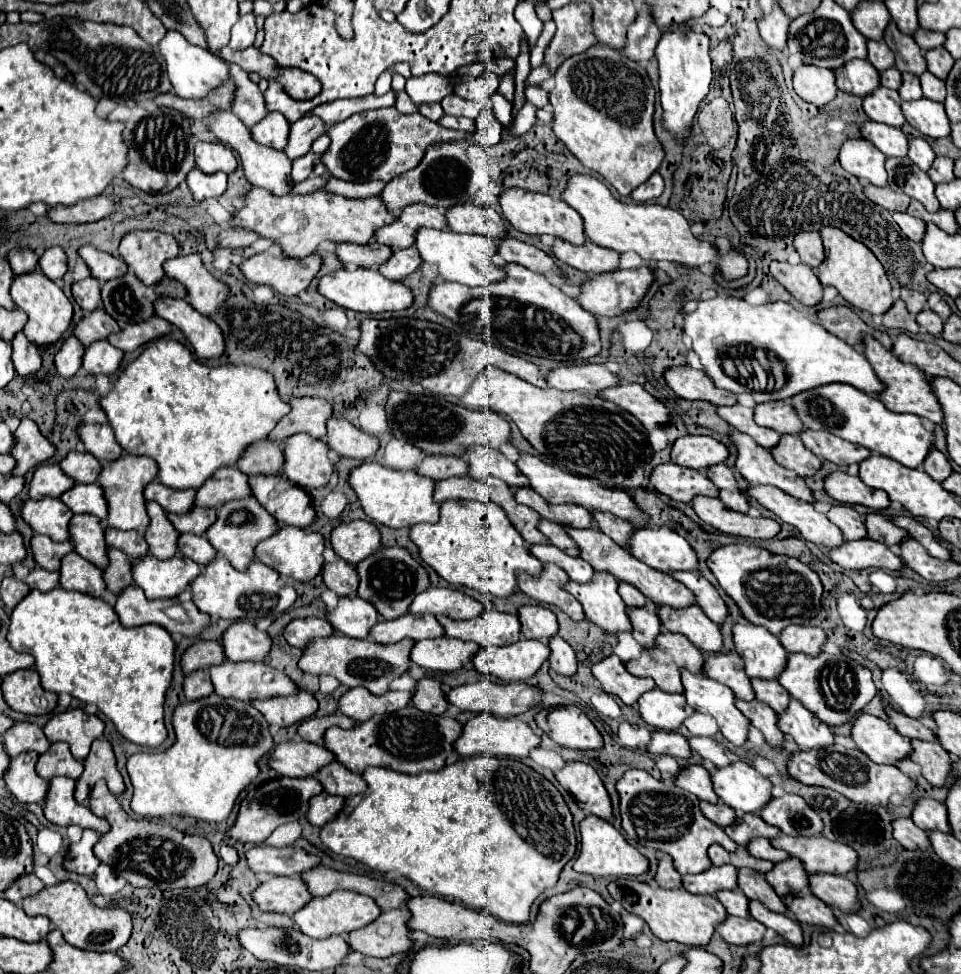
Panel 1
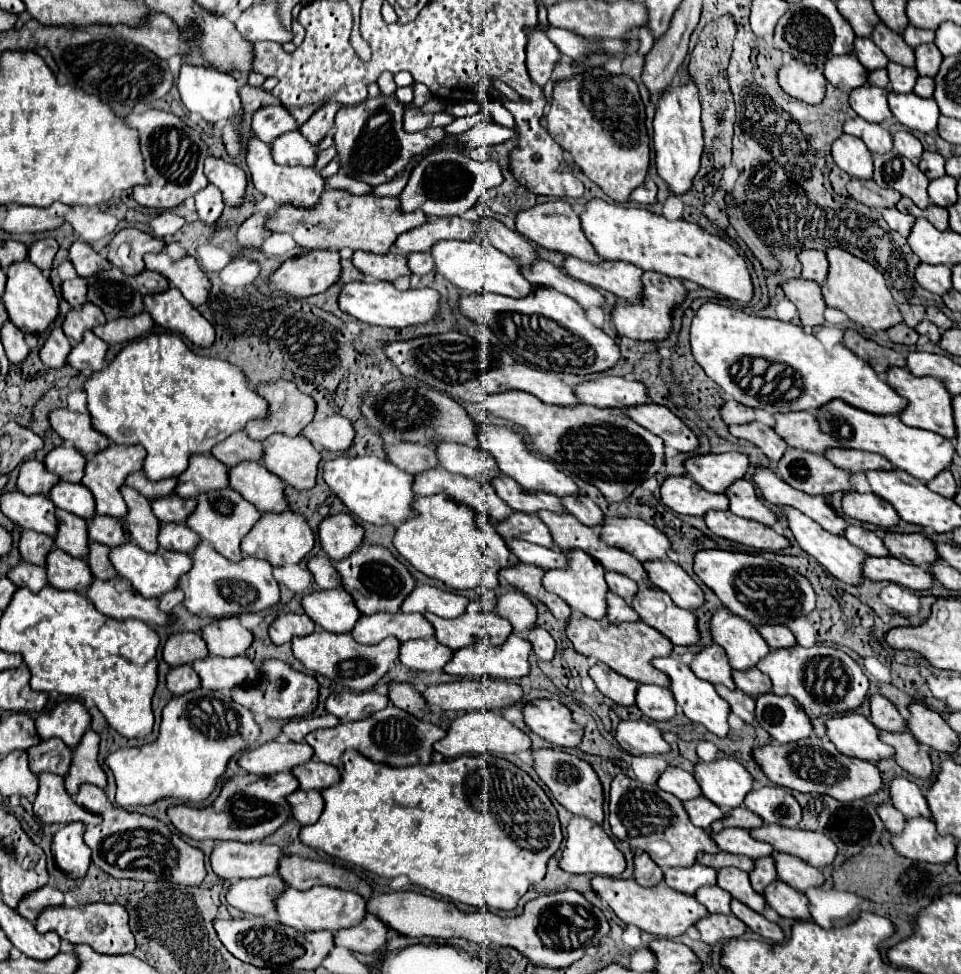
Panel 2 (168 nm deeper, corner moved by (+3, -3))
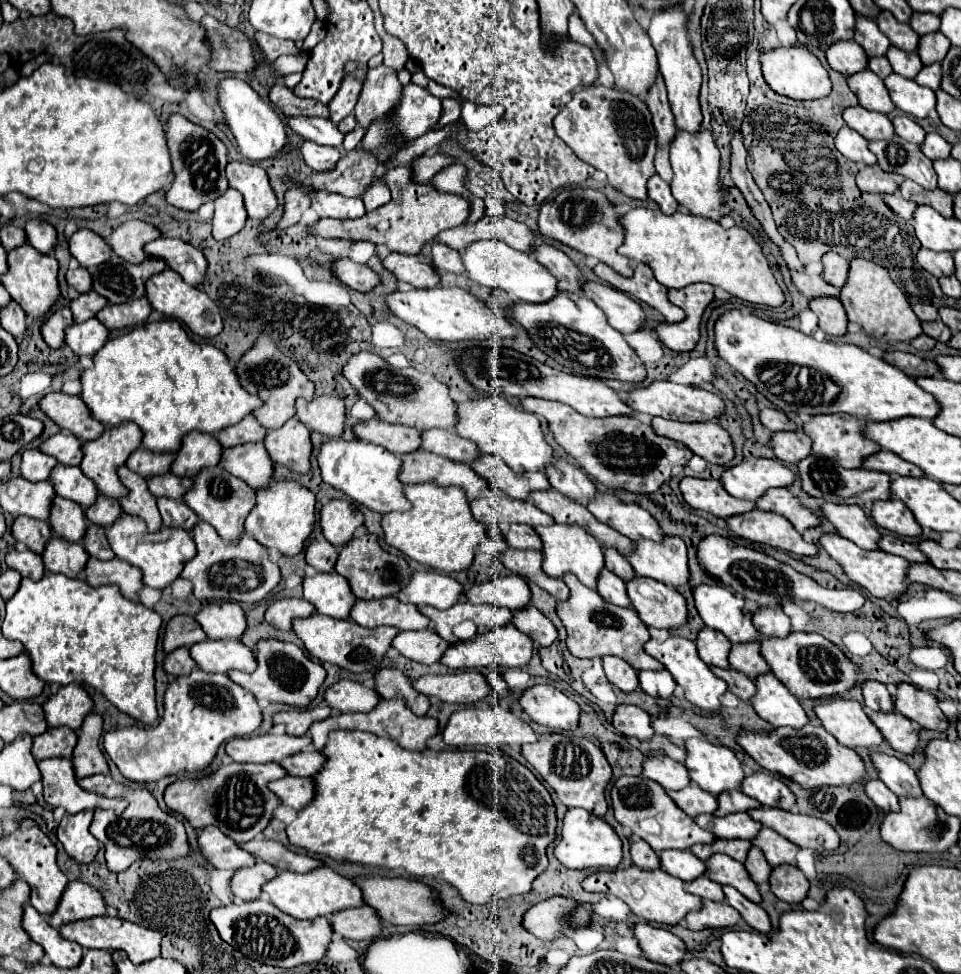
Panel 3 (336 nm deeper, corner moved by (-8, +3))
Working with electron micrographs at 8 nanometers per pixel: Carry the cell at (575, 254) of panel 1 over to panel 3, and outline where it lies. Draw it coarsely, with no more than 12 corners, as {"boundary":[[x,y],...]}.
{"boundary":[[606,263],[594,273],[634,299],[658,309],[668,323],[684,319],[684,311],[666,297],[646,263],[624,277]]}

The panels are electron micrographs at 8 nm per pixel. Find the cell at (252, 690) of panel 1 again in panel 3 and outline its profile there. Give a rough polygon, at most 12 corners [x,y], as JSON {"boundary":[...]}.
{"boundary":[[242,641],[190,647],[206,673],[252,673],[256,655]]}

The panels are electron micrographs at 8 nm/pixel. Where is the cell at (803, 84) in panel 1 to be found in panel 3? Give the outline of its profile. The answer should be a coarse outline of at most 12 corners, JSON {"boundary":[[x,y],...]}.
{"boundary":[[800,45],[762,53],[766,83],[792,99],[820,99],[830,77]]}

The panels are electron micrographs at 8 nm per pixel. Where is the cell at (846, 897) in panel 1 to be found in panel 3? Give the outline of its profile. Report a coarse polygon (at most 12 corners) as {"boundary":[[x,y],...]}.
{"boundary":[[762,829],[752,845],[772,867],[796,867],[796,847],[776,831]]}

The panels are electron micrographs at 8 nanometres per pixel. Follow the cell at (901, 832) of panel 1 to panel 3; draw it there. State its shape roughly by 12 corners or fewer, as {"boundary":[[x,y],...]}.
{"boundary":[[880,779],[866,793],[882,811],[900,809],[898,797]]}

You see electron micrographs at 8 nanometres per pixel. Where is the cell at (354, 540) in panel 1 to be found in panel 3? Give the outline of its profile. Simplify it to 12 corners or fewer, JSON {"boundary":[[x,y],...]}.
{"boundary":[[334,499],[320,511],[322,533],[344,547],[364,515]]}

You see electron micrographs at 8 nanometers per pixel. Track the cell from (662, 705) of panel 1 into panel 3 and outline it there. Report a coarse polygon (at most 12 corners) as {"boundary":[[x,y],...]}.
{"boundary":[[638,671],[650,697],[672,699],[676,681],[668,671]]}

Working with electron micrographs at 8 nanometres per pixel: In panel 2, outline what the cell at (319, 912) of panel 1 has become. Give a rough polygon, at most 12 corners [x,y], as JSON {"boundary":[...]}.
{"boundary":[[293,887],[275,899],[297,931],[357,925],[365,899],[337,887]]}

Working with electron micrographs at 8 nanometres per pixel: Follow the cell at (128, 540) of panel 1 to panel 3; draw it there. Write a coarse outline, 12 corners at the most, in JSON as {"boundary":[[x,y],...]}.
{"boundary":[[100,495],[86,509],[88,521],[110,529],[122,517],[120,503]]}

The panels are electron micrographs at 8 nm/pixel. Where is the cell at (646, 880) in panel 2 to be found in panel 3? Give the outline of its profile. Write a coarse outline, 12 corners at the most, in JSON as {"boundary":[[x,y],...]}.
{"boundary":[[634,839],[630,855],[644,871],[660,869],[660,857],[642,839]]}

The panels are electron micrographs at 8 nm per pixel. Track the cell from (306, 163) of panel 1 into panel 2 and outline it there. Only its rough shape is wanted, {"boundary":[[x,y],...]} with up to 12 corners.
{"boundary":[[335,145],[319,151],[315,171],[321,171],[337,153]]}

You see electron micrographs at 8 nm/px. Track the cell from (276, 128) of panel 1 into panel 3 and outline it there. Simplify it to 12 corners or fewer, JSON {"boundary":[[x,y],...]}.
{"boundary":[[304,141],[306,165],[314,171],[332,169],[340,159],[336,147]]}

